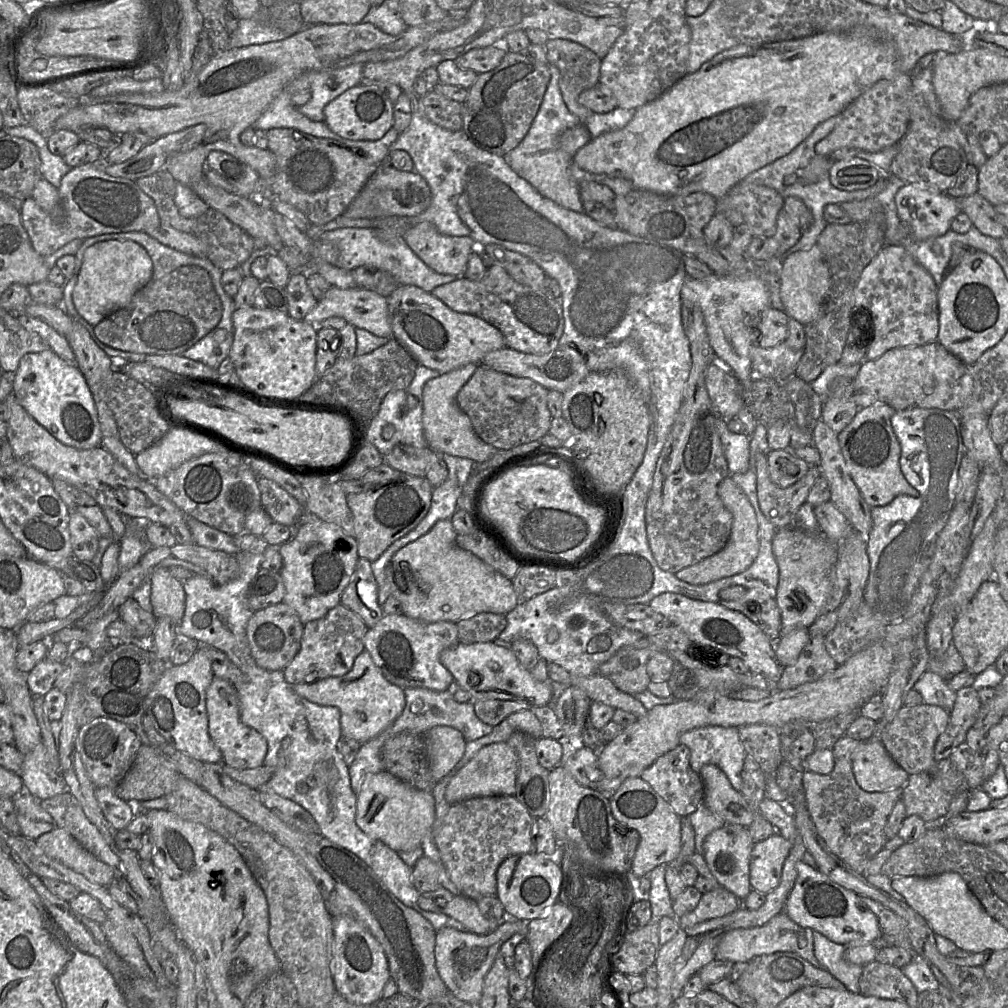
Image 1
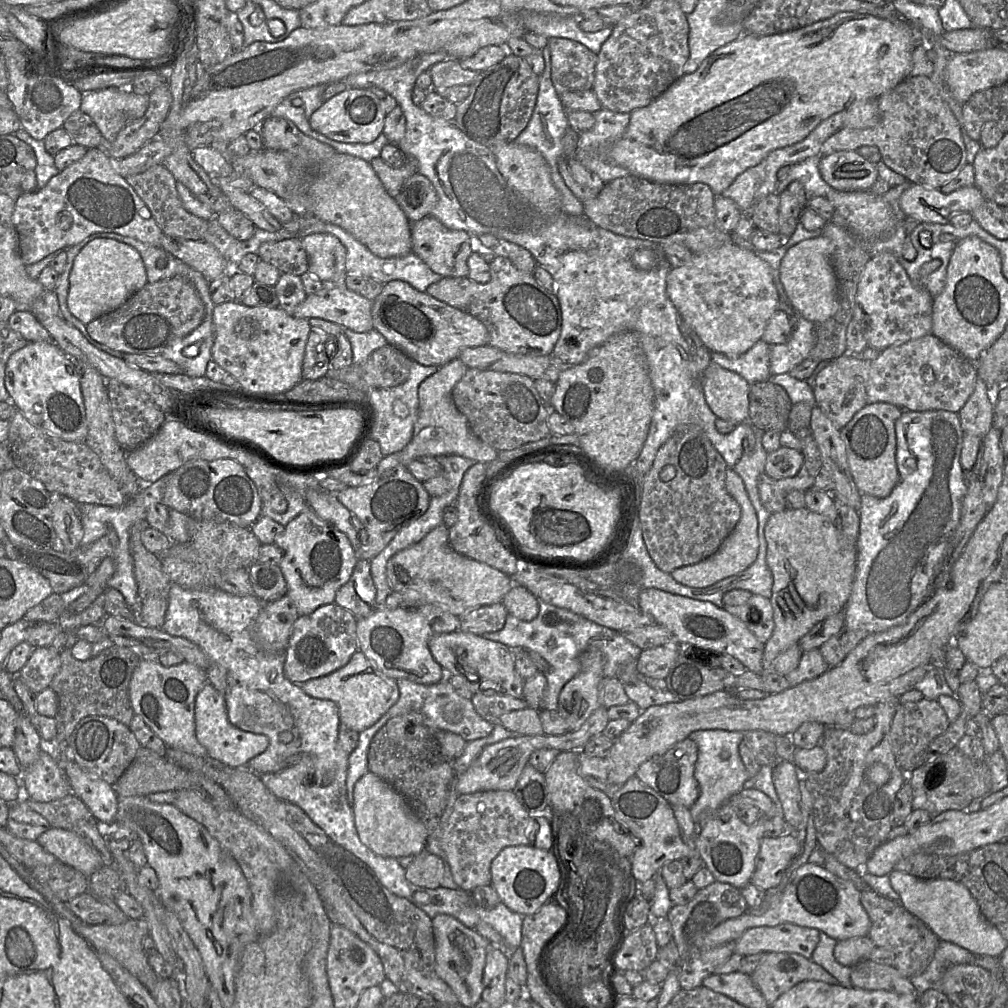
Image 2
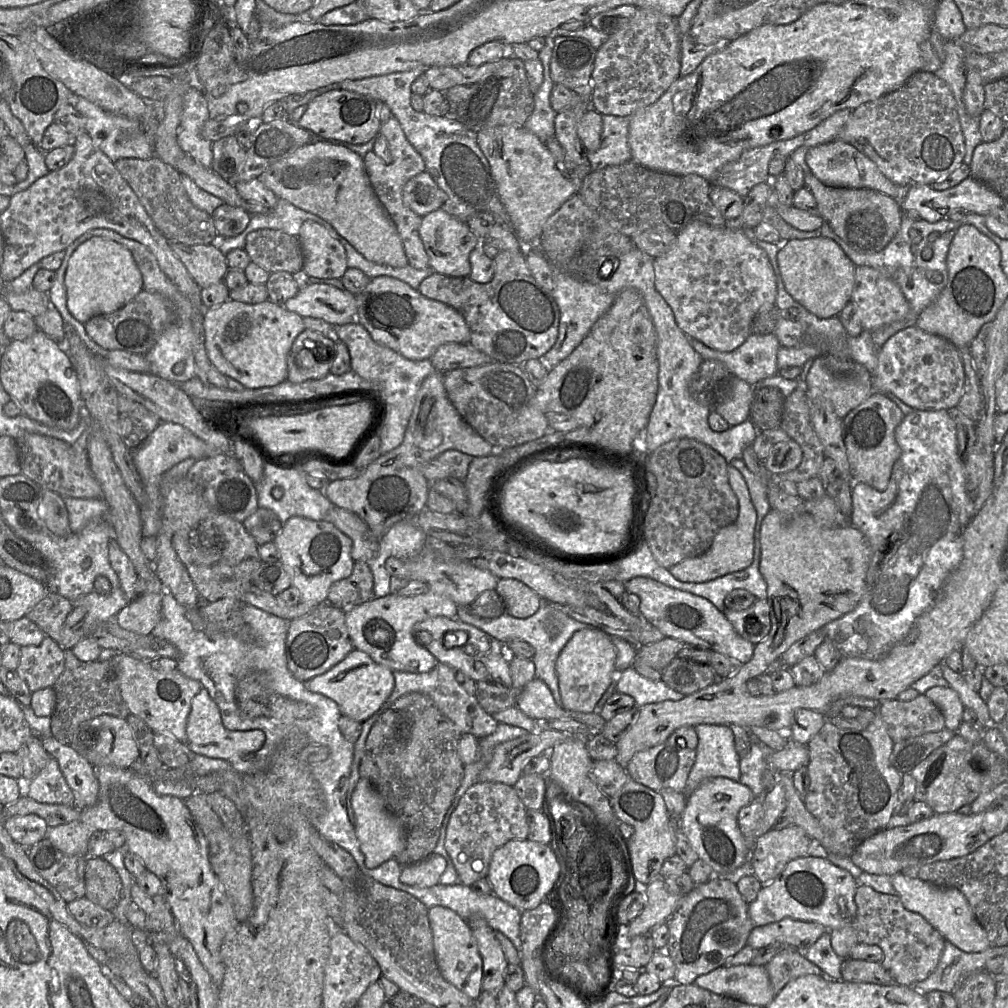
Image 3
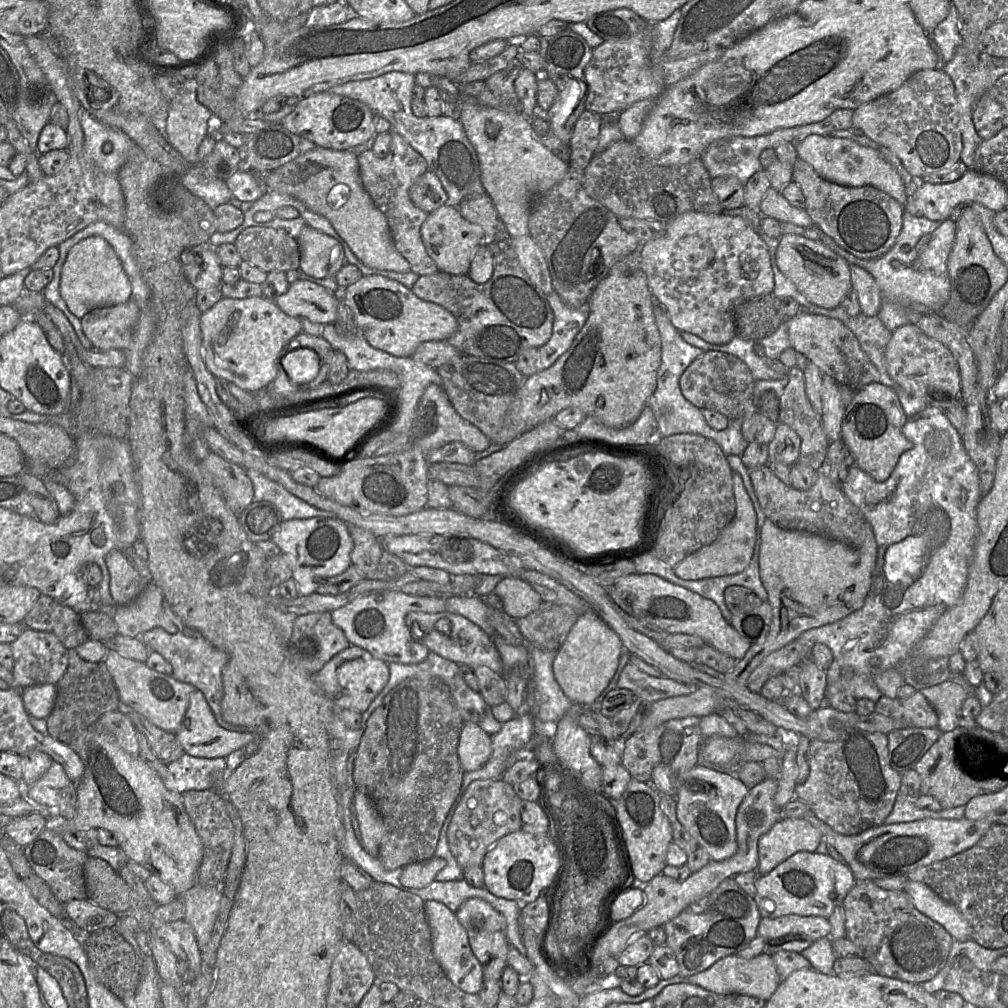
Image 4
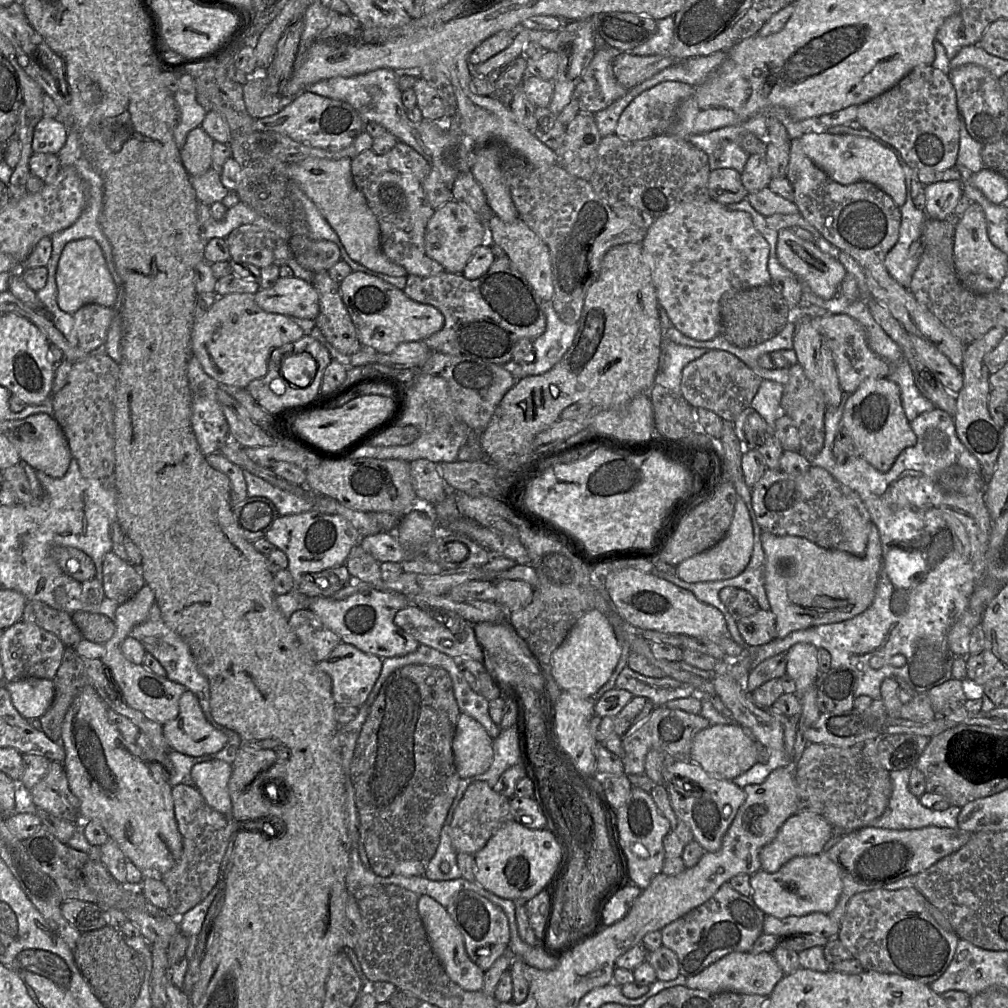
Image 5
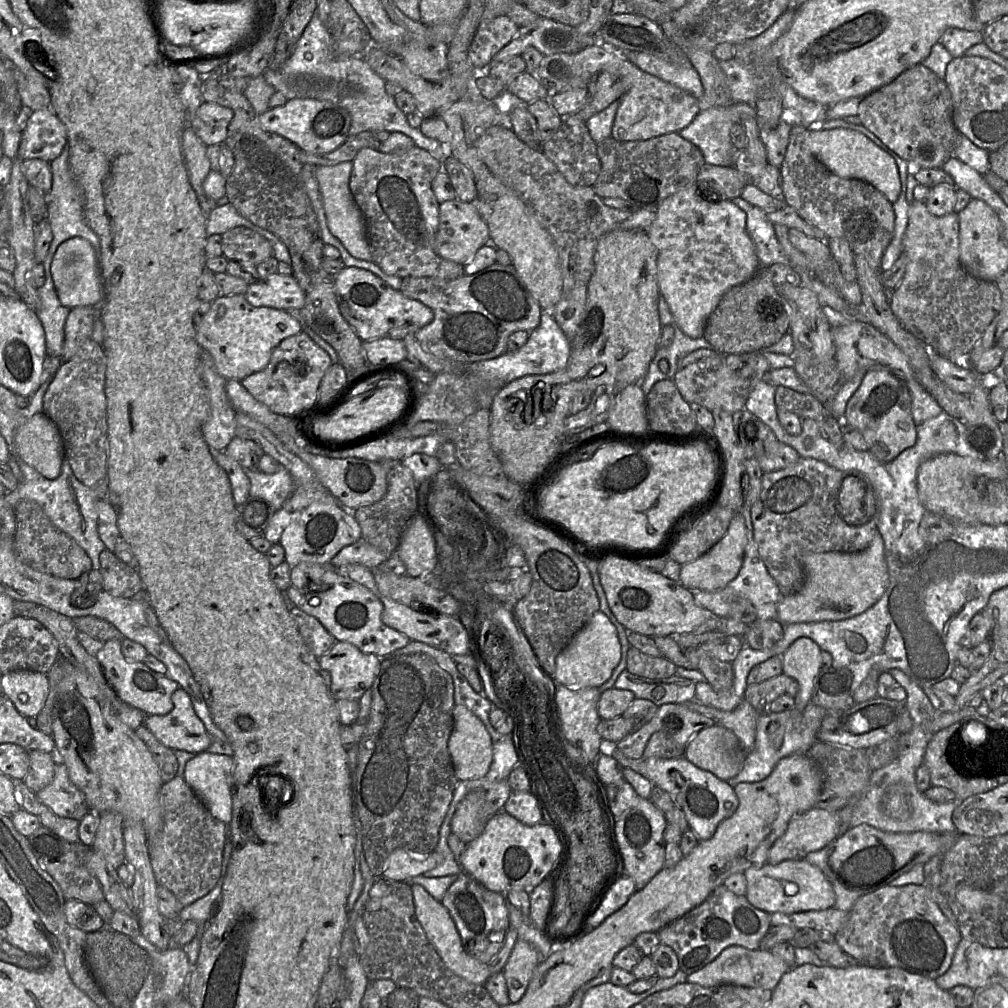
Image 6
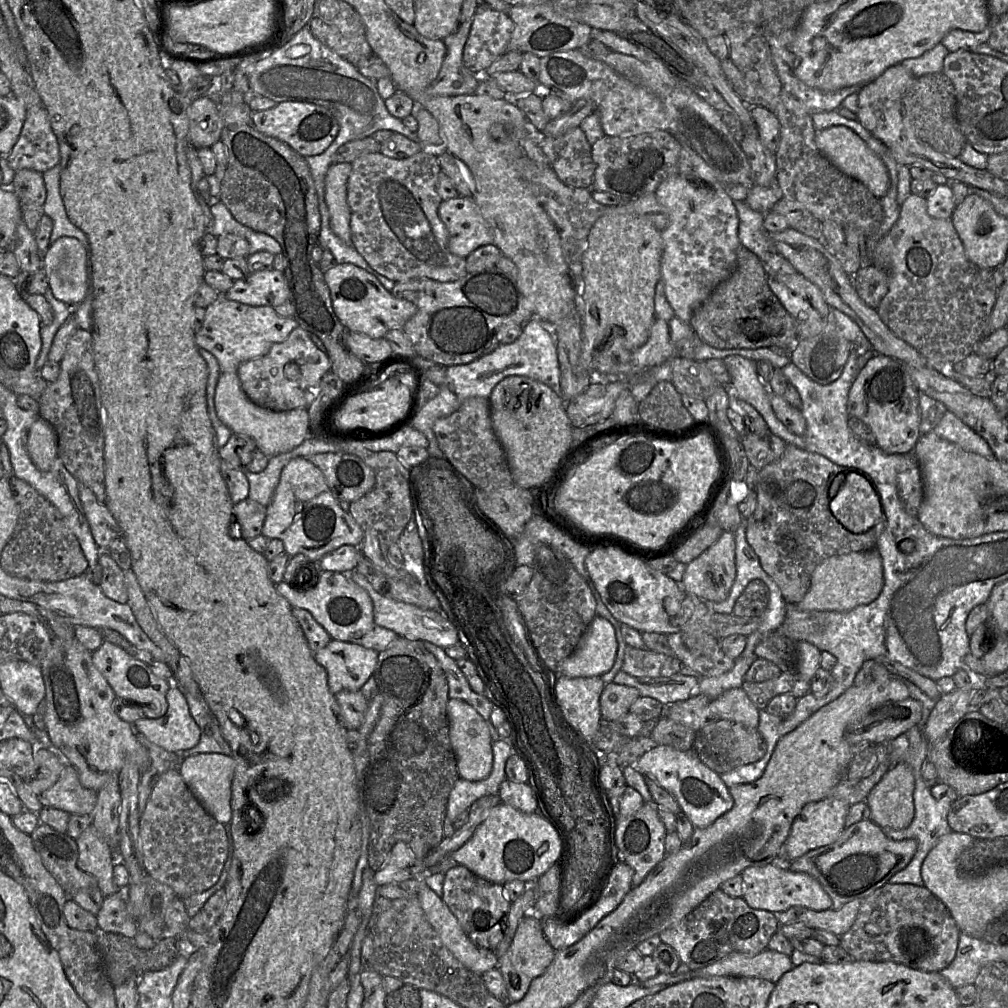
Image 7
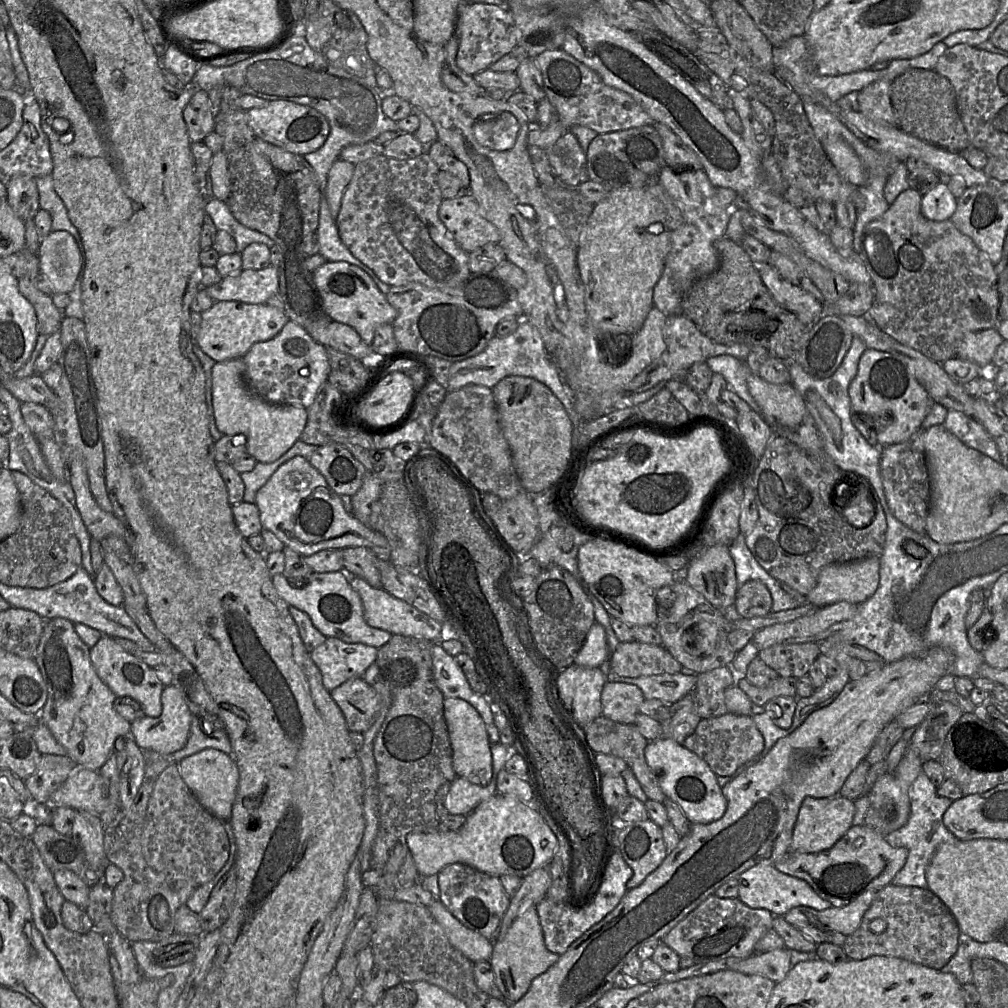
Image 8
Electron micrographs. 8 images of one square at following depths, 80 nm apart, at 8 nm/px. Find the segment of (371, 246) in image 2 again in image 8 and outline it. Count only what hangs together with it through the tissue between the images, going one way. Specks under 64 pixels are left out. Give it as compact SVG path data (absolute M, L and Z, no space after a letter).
M338 159L328 172L326 197L333 219L338 216L342 197L352 179L354 167L354 164Z

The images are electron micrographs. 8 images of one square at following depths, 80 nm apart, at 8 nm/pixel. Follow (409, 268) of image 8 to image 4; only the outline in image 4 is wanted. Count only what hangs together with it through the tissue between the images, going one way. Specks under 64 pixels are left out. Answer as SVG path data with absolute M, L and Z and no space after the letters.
M390 132L391 143L385 158L378 158L372 149L357 156L360 177L374 204L385 215L394 246L408 261L411 271L420 276L431 275L438 272L439 269L428 256L420 233L421 226L428 214L416 207L409 197L410 187L429 169L428 164L401 135Z

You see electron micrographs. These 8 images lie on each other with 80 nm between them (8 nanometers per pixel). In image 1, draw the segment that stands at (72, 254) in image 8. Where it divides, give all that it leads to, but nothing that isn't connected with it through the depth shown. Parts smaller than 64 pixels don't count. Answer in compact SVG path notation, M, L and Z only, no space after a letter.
M106 240L86 249L80 261L72 301L80 316L95 326L124 308L132 295L152 280L153 263L147 251L132 240Z

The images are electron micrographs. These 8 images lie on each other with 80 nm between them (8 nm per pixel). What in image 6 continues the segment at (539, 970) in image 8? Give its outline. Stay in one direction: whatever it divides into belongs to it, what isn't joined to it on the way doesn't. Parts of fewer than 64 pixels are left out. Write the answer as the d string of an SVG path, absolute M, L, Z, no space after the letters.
M518 938L502 970L510 1002L516 1003L522 998L540 962L538 951L527 941Z

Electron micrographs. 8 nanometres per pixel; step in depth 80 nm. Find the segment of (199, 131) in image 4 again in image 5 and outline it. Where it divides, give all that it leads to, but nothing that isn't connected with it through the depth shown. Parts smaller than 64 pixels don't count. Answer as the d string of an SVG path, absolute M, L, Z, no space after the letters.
M189 74L180 76L179 89L174 98L179 109L179 122L174 131L174 140L181 151L188 133L201 126L207 111L197 101L196 79Z

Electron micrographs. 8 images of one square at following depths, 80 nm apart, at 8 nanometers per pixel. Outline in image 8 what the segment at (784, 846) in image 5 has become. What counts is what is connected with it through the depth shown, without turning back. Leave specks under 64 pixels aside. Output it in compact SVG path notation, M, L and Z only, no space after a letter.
M837 794L832 797L806 797L800 807L793 829L790 850L815 853L831 848L853 826L855 800Z

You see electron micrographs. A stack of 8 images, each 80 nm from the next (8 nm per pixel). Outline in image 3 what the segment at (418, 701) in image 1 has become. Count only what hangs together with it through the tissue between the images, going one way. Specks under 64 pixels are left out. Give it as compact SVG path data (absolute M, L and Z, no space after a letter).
M438 662L432 670L423 673L393 671L394 689L375 713L381 715L399 697L407 693L419 692L428 696L435 706L456 725L461 734L470 733L478 739L487 737L495 731L498 722L480 706L475 695L467 693L457 682L455 674L456 671L453 668L441 662Z

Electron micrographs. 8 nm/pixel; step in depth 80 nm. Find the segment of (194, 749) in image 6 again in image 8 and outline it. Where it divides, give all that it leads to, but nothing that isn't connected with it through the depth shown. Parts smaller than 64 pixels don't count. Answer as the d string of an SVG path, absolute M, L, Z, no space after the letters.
M173 685L165 686L161 695L162 713L158 717L145 715L132 721L130 732L140 749L169 754L182 749L188 740L192 714L180 691Z

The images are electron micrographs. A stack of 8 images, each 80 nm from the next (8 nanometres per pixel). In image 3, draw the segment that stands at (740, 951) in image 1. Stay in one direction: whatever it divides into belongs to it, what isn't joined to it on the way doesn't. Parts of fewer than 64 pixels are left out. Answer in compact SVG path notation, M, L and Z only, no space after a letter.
M787 917L755 927L746 945L759 950L773 943L783 943L794 947L796 951L806 952L826 931L827 928L820 923Z

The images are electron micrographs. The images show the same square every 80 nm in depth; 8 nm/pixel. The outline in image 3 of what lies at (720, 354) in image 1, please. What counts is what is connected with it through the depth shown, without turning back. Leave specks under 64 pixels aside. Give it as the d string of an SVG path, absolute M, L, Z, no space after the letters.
M700 221L689 223L676 235L676 240L668 251L654 258L655 286L665 301L673 310L675 320L681 330L688 336L704 343L709 348L721 352L731 352L741 346L752 334L751 325L753 318L761 309L767 309L776 304L777 284L773 267L766 252L754 239L754 232L749 229L714 227Z

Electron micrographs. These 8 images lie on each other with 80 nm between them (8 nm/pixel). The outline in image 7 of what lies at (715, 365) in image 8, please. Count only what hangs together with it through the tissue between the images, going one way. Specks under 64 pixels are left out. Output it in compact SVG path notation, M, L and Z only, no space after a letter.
M738 355L727 356L723 361L730 377L730 393L750 404L764 419L771 433L786 444L805 450L804 435L790 433L776 417L770 402L770 389L760 380L756 361Z

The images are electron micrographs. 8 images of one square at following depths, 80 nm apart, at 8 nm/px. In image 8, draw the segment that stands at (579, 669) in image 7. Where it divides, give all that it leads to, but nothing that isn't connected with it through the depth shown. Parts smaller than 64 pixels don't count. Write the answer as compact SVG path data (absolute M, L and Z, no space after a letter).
M594 622L579 650L574 663L583 667L600 667L609 659L609 645L604 627Z

